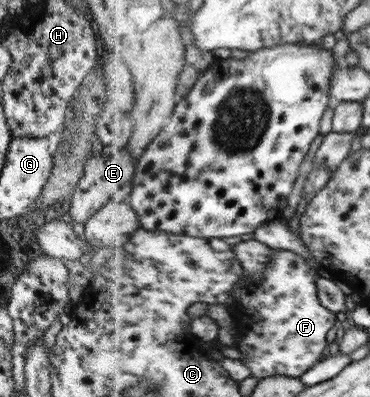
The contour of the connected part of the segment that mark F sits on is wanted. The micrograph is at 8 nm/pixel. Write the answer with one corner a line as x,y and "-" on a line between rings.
278,250
266,264
260,281
249,276
245,271
231,294
253,320
251,326
245,326
245,334
234,347
242,353
241,361
255,378
300,378
323,358
329,344
327,336
333,326
339,326
336,312
328,309
320,298
316,281
319,274
299,253

